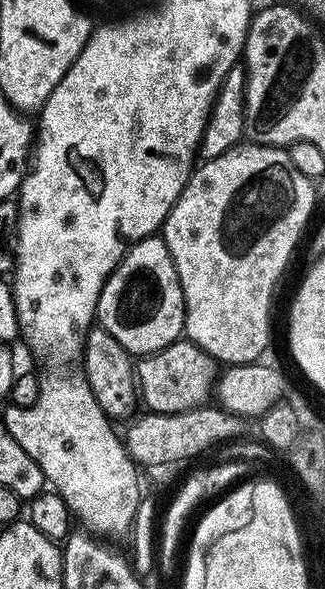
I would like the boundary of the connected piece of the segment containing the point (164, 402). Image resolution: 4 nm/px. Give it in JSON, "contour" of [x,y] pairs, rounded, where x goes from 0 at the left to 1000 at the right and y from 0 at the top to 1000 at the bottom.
{"contour":[[[545,576],[529,586],[492,593],[474,603],[443,603],[422,611],[418,642],[434,683],[446,696],[480,705],[566,701],[578,694],[631,691],[665,664],[677,635],[674,618],[588,577]]]}

